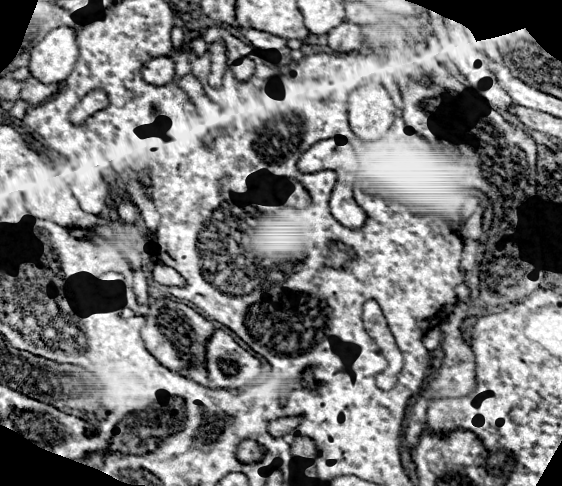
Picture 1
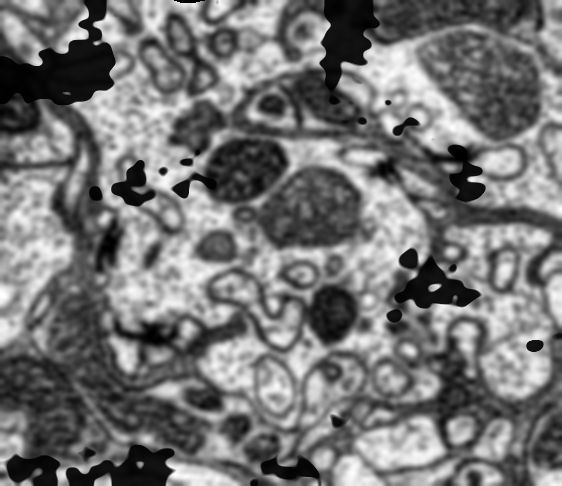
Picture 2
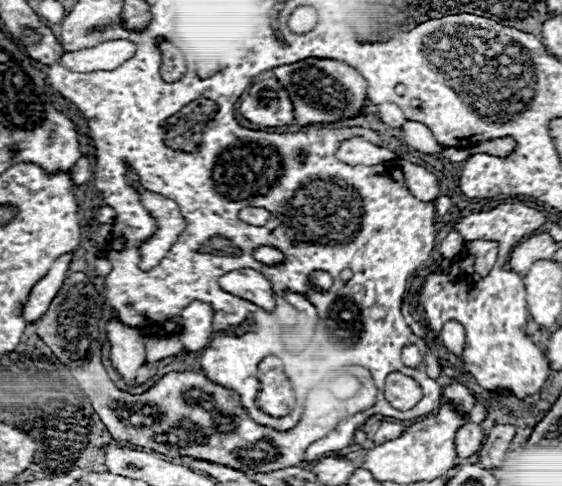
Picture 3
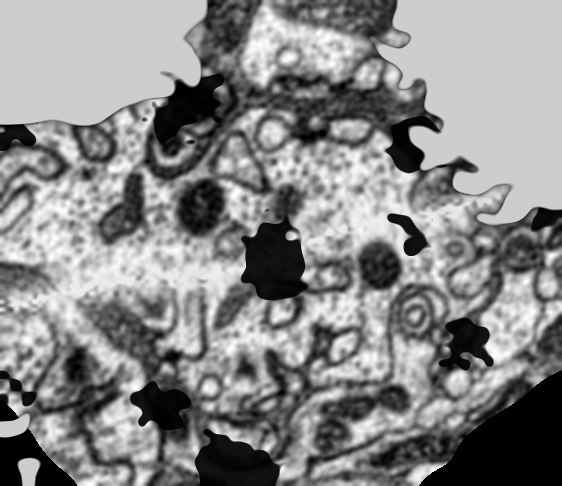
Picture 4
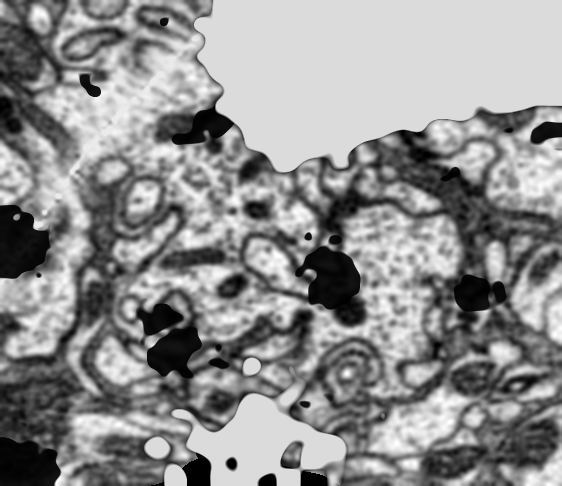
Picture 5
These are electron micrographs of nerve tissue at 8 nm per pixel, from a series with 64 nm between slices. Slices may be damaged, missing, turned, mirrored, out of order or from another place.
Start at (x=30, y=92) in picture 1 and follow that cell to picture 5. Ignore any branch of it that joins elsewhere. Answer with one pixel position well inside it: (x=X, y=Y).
(x=540, y=277)

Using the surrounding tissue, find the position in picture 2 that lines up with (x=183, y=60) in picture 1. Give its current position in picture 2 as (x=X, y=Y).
(x=451, y=356)

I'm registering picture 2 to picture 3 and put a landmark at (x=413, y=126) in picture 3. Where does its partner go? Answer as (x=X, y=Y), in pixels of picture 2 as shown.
(x=410, y=135)

